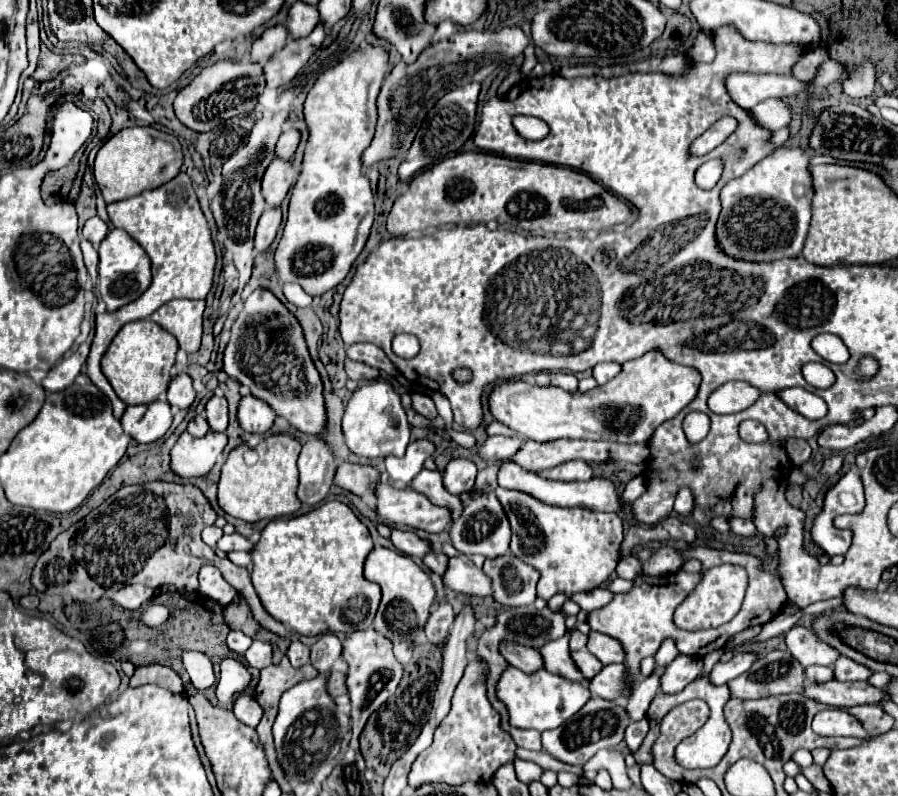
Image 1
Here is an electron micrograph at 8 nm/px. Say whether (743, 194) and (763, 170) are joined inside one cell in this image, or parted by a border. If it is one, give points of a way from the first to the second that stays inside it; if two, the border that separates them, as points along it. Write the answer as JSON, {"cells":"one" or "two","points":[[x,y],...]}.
{"cells":"one","points":[[763,184]]}

